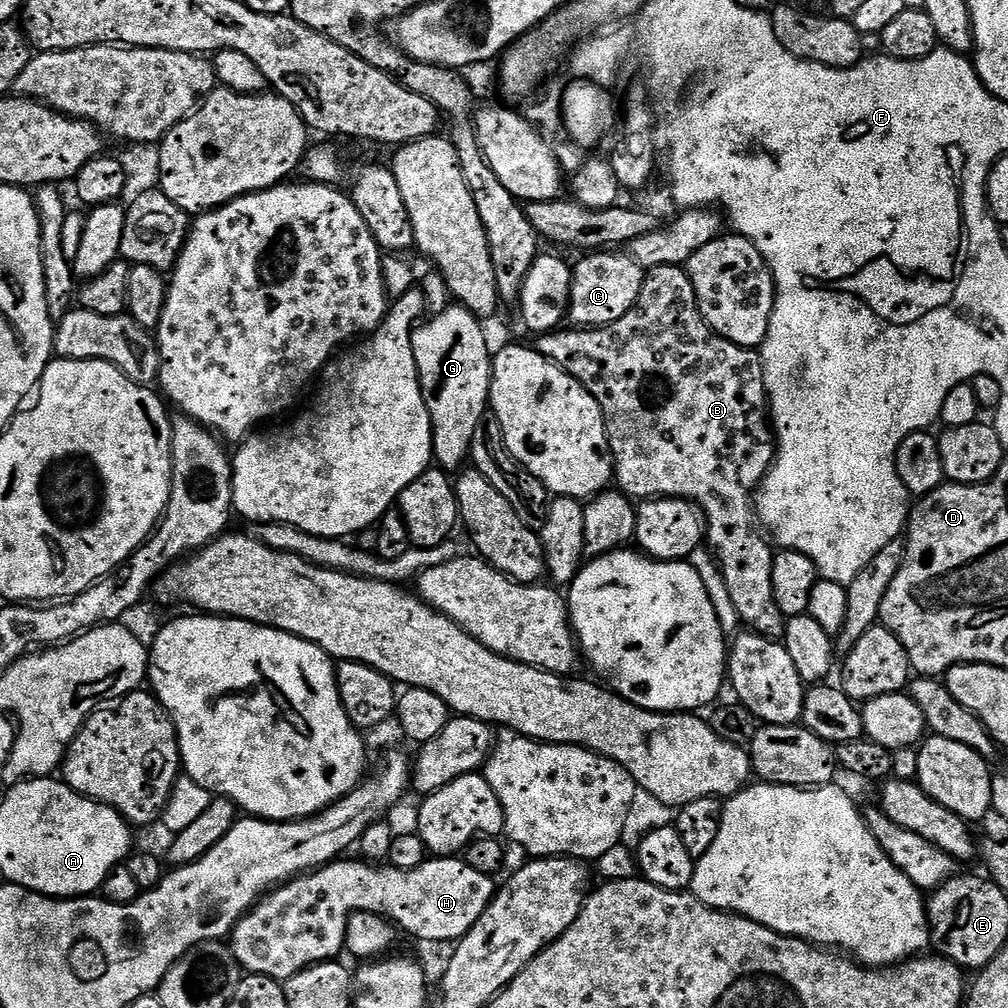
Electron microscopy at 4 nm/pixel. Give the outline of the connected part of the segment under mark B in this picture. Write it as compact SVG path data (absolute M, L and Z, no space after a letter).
M679 264L647 269L642 294L638 294L638 302L634 302L634 306L630 306L630 310L626 310L626 314L622 314L622 318L618 318L618 322L610 322L601 328L572 326L569 329L569 332L557 330L543 333L537 339L540 341L535 341L534 347L545 358L553 360L563 372L573 376L599 402L600 408L604 412L608 448L612 452L614 465L614 480L619 491L636 502L654 500L662 496L676 496L680 500L693 500L704 512L708 523L706 544L720 566L720 576L726 582L728 597L730 602L734 602L734 610L738 614L740 624L747 631L756 632L760 636L766 637L767 640L780 640L784 635L786 617L778 607L778 602L774 602L774 548L769 537L758 527L754 503L756 489L764 481L768 471L772 468L772 461L776 459L776 445L768 411L768 391L764 385L764 367L760 361L759 351L739 348L734 342L719 336L704 321L700 307L696 305L694 286L690 282L687 271Z

